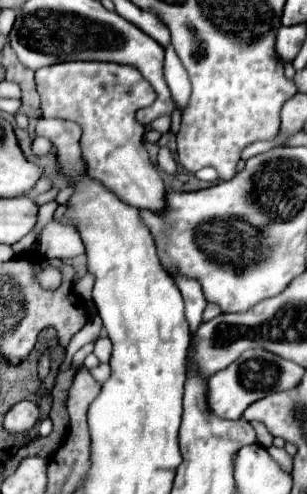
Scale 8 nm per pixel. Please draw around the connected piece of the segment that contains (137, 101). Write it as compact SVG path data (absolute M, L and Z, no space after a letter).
M71 61L41 67L35 71L35 83L45 119L55 117L81 125L81 149L89 175L111 187L125 203L161 213L165 209L165 183L143 145L145 127L135 119L139 107L153 103L155 91L151 91L151 85L139 71L117 63Z

